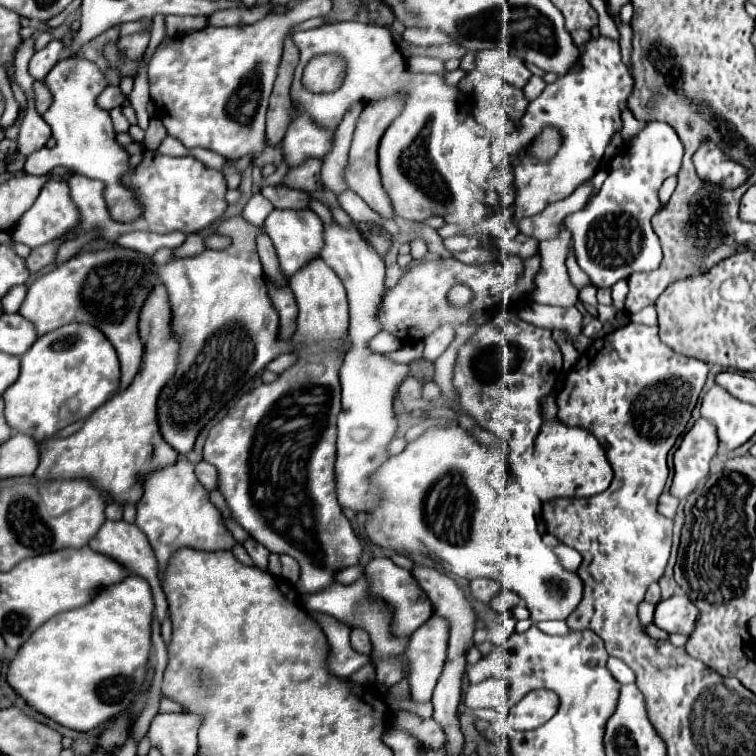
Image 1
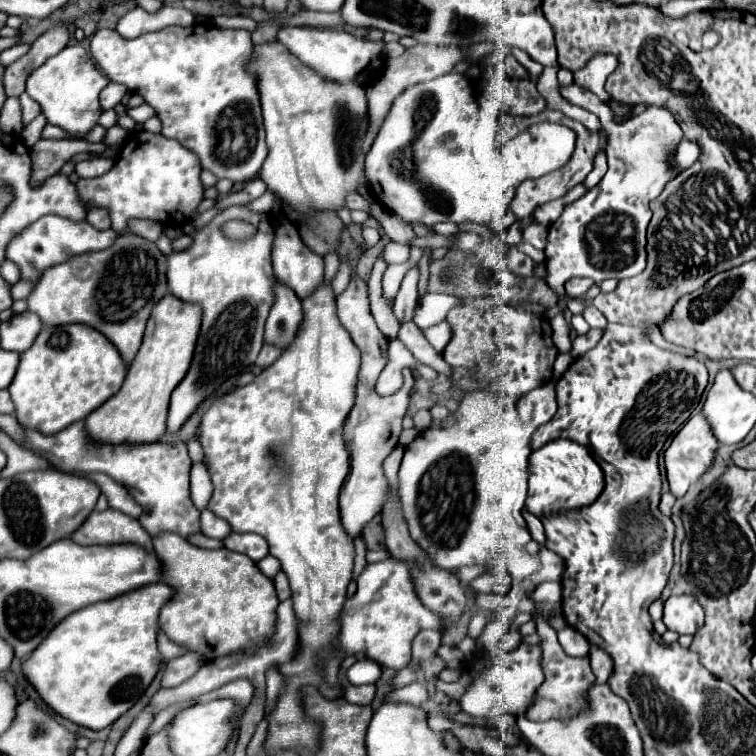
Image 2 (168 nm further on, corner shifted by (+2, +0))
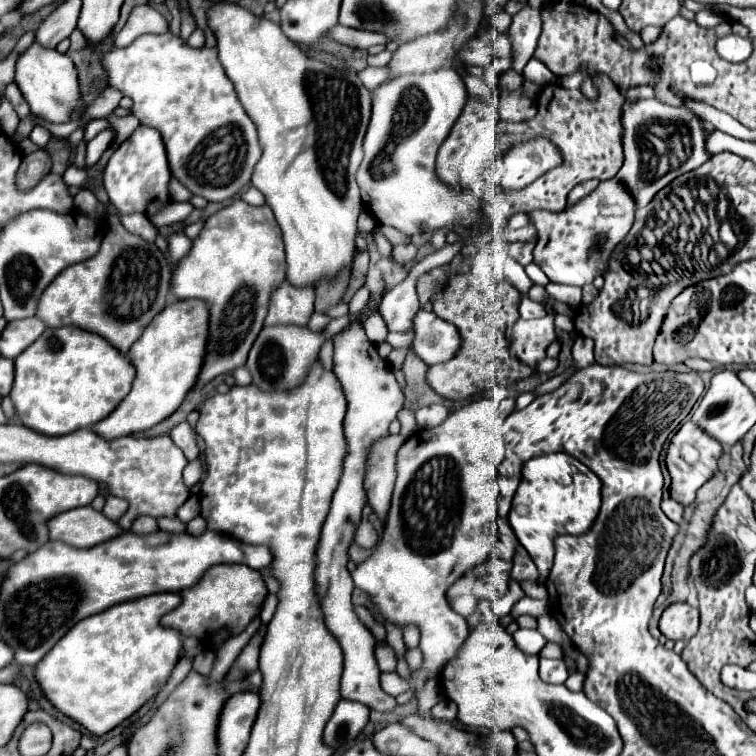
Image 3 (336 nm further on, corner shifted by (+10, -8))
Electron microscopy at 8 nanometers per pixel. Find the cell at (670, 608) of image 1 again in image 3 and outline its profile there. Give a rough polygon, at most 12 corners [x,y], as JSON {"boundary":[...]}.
{"boundary":[[684,602],[670,604],[660,632],[670,640],[690,640],[700,614]]}

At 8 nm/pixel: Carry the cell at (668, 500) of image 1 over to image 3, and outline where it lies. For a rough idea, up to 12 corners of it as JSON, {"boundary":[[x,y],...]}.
{"boundary":[[666,496],[662,500],[664,512],[670,520],[682,522],[684,504]]}

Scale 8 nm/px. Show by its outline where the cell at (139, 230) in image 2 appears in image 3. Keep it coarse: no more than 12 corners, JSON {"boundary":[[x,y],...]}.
{"boundary":[[138,212],[120,216],[128,232],[156,238],[150,220]]}

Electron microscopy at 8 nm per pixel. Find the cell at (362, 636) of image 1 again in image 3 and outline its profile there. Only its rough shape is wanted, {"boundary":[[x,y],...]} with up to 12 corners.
{"boundary":[[340,700],[326,722],[324,744],[340,750],[368,724],[370,710]]}

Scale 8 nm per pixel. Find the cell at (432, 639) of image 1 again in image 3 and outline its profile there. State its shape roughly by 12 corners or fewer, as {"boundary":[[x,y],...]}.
{"boundary":[[416,626],[404,628],[406,648],[416,648],[420,630]]}

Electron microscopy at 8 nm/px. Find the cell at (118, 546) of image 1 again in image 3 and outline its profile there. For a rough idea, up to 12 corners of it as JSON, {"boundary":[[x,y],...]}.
{"boundary":[[92,506],[52,516],[50,540],[76,548],[122,532]]}

